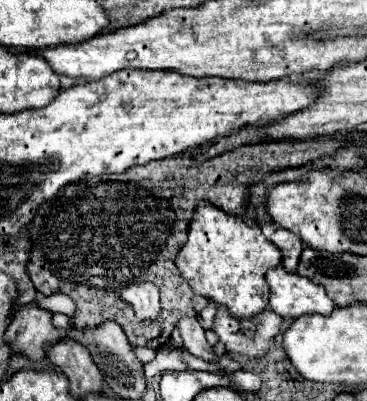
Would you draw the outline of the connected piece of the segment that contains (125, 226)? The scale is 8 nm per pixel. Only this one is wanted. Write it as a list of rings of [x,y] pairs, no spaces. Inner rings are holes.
[[[322,138],[322,140],[276,140],[276,142],[264,142],[264,144],[246,144],[242,148],[234,148],[226,154],[220,154],[216,158],[210,158],[206,162],[190,162],[186,156],[180,154],[178,158],[166,158],[158,162],[150,162],[146,166],[132,166],[122,174],[104,174],[104,176],[86,176],[80,178],[68,186],[64,186],[58,196],[50,202],[44,202],[34,220],[28,226],[28,238],[32,242],[30,260],[26,264],[26,270],[36,286],[38,292],[50,296],[56,292],[68,294],[78,310],[74,316],[74,326],[98,326],[104,320],[116,320],[132,346],[150,346],[150,348],[164,348],[170,340],[170,332],[180,320],[180,316],[200,316],[200,310],[208,306],[208,298],[196,296],[190,286],[184,282],[180,272],[176,270],[174,258],[180,252],[180,248],[186,244],[188,224],[194,214],[194,206],[198,200],[208,200],[210,204],[222,208],[230,214],[244,214],[246,210],[246,188],[250,182],[256,180],[256,176],[264,176],[268,172],[278,172],[284,168],[298,168],[304,164],[310,164],[322,156],[332,156],[340,148],[346,148],[346,138]],[[132,282],[154,282],[160,288],[160,294],[166,294],[166,316],[160,316],[160,320],[136,320],[132,306],[124,304],[118,296],[118,292],[132,284]]]

